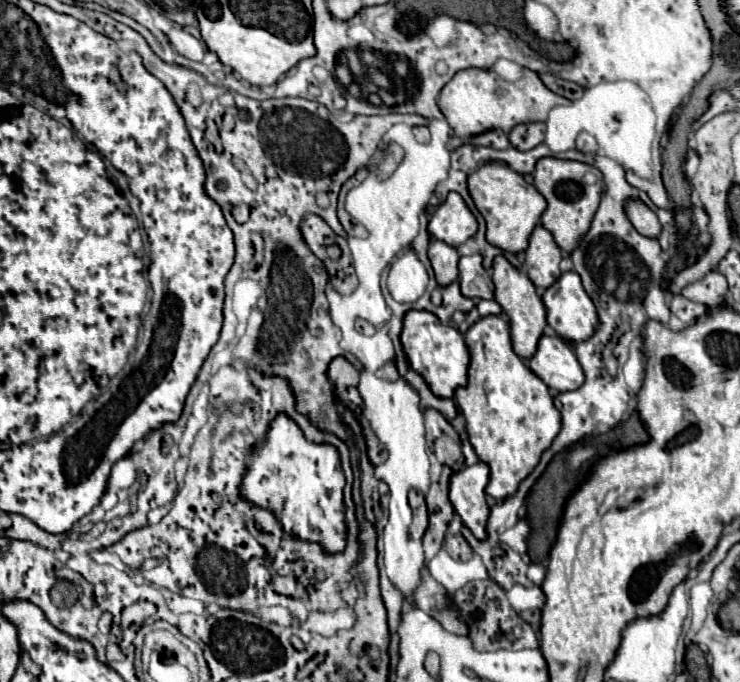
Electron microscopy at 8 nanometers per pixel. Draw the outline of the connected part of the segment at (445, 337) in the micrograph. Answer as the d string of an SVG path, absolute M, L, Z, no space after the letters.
M409 310L403 320L401 344L413 370L427 380L429 388L437 396L451 398L459 386L465 386L471 356L469 348L465 346L465 338L457 328L441 324L439 318L427 310Z

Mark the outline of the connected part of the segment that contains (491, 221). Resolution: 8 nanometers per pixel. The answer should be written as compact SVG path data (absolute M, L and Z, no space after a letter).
M505 164L481 166L469 176L467 184L471 198L475 200L475 206L487 222L487 242L507 252L523 252L527 248L533 228L539 224L541 214L547 208L547 202L537 192L537 188L527 184L521 174L517 174Z

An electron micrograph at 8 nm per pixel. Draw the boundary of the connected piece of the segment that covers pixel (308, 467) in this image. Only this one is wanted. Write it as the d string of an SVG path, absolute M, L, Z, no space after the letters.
M277 414L277 418L269 422L265 438L253 444L249 452L239 494L245 502L273 512L289 536L319 544L325 554L339 554L347 546L343 488L345 474L339 450L333 444L307 440L293 418Z

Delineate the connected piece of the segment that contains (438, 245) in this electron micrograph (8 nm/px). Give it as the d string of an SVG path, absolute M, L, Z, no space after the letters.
M431 240L429 260L431 260L431 266L433 266L433 272L435 272L439 286L449 286L449 282L457 280L459 252L453 246L449 246L441 240Z

